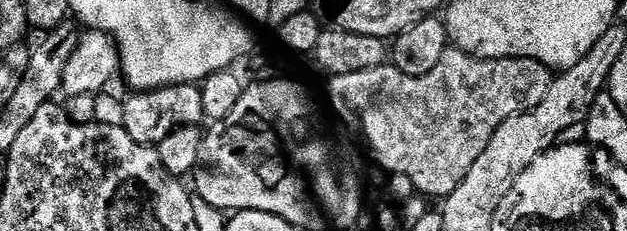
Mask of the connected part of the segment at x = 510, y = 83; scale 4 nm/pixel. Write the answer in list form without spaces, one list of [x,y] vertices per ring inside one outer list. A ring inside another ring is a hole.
[[[450,47],[446,55],[442,55],[442,63],[438,63],[430,75],[406,75],[395,65],[385,63],[366,71],[342,73],[331,80],[333,99],[345,105],[360,120],[360,129],[376,156],[375,164],[389,175],[410,175],[425,198],[447,199],[460,186],[462,179],[470,175],[470,167],[478,163],[478,157],[486,151],[498,127],[502,127],[506,119],[528,113],[546,99],[553,76],[553,70],[529,57],[482,59]]]

